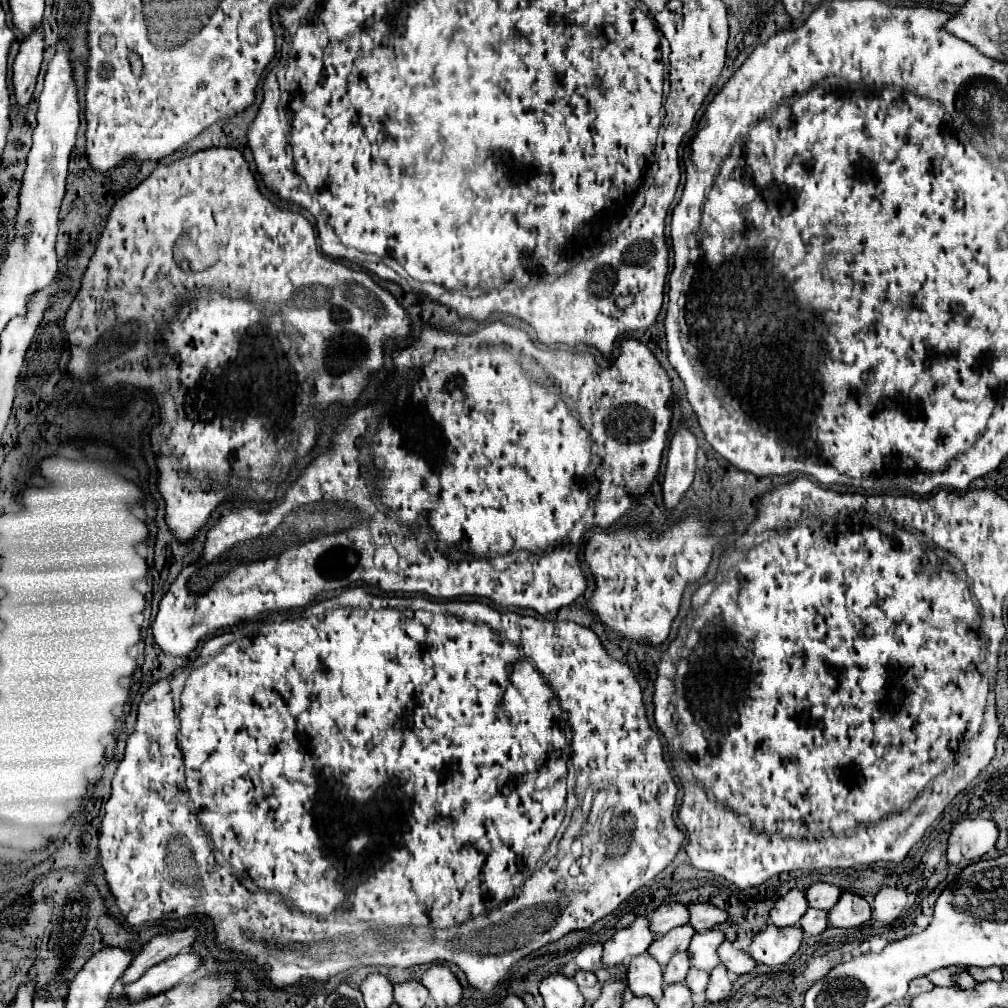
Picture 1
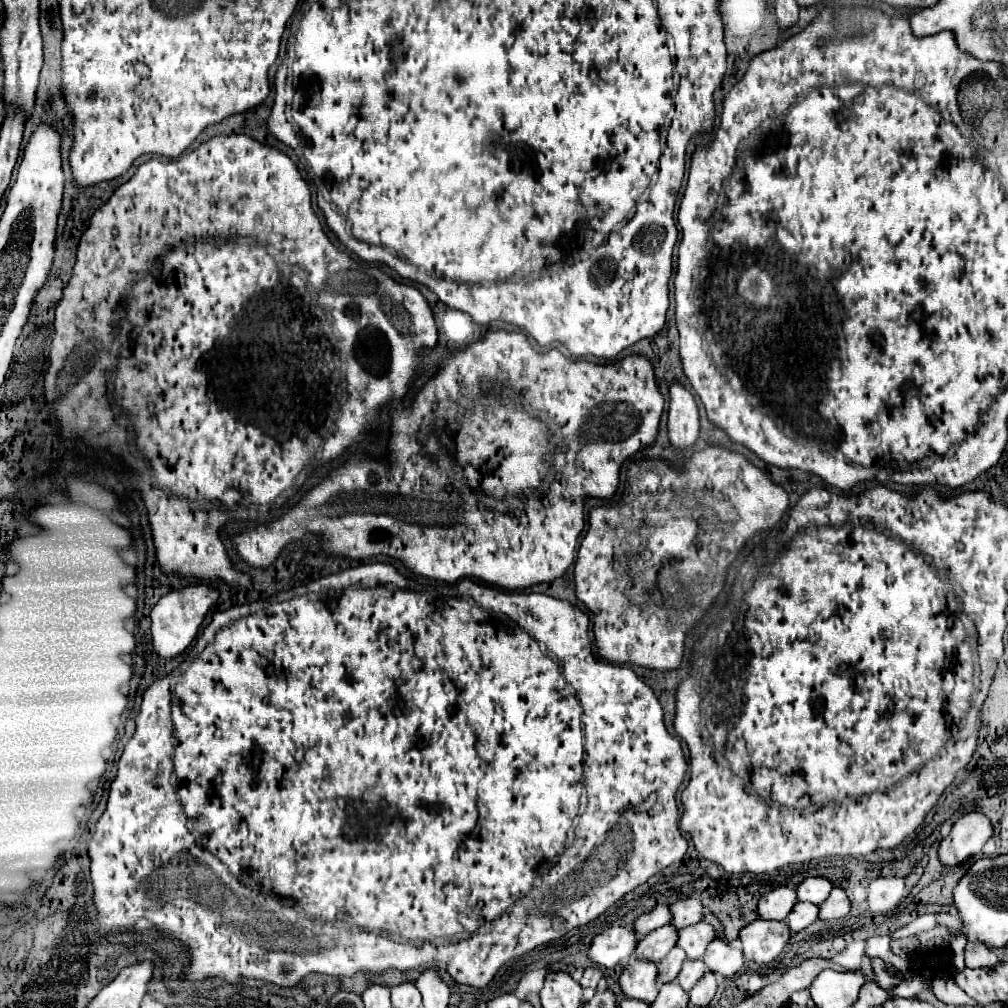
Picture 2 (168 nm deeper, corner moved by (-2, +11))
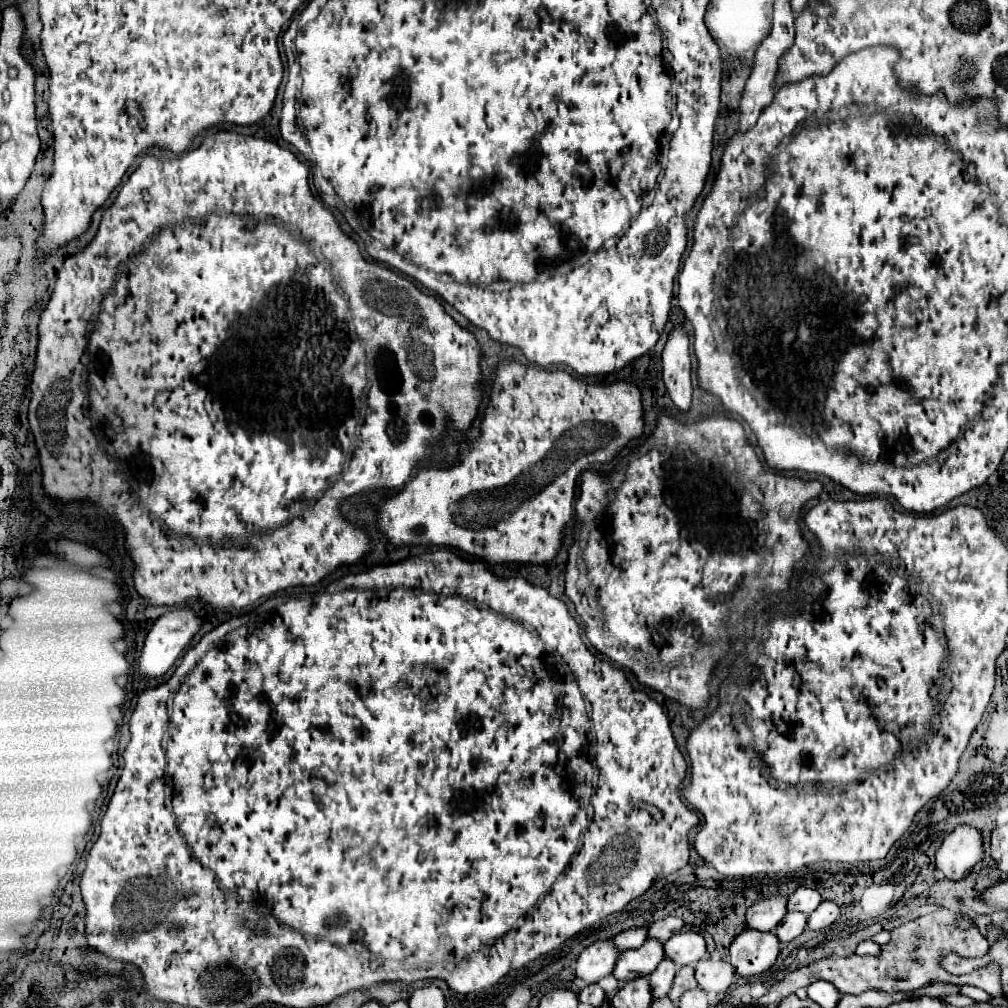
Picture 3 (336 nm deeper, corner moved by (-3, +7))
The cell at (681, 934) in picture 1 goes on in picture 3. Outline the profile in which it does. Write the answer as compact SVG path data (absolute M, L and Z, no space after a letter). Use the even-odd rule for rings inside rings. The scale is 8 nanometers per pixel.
M647 938L641 948L621 952L613 976L619 982L627 982L631 976L649 976L663 958L665 958L663 942L657 938Z

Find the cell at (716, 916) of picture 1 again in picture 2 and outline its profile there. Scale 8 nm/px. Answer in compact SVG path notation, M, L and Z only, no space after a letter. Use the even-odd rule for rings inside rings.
M694 898L678 900L678 902L674 902L670 906L670 912L672 912L670 924L676 926L676 928L684 928L684 926L690 926L690 924L696 924L702 918L702 908L704 906Z

